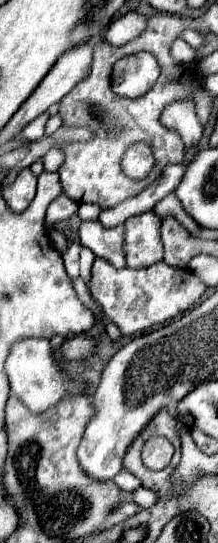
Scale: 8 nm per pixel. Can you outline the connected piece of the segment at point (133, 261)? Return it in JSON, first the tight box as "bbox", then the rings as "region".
{"bbox":[123,212,162,268],"region":[[[144,212],[125,221],[123,249],[126,254],[126,266],[146,268],[162,260],[160,222],[162,218],[156,212]]]}

